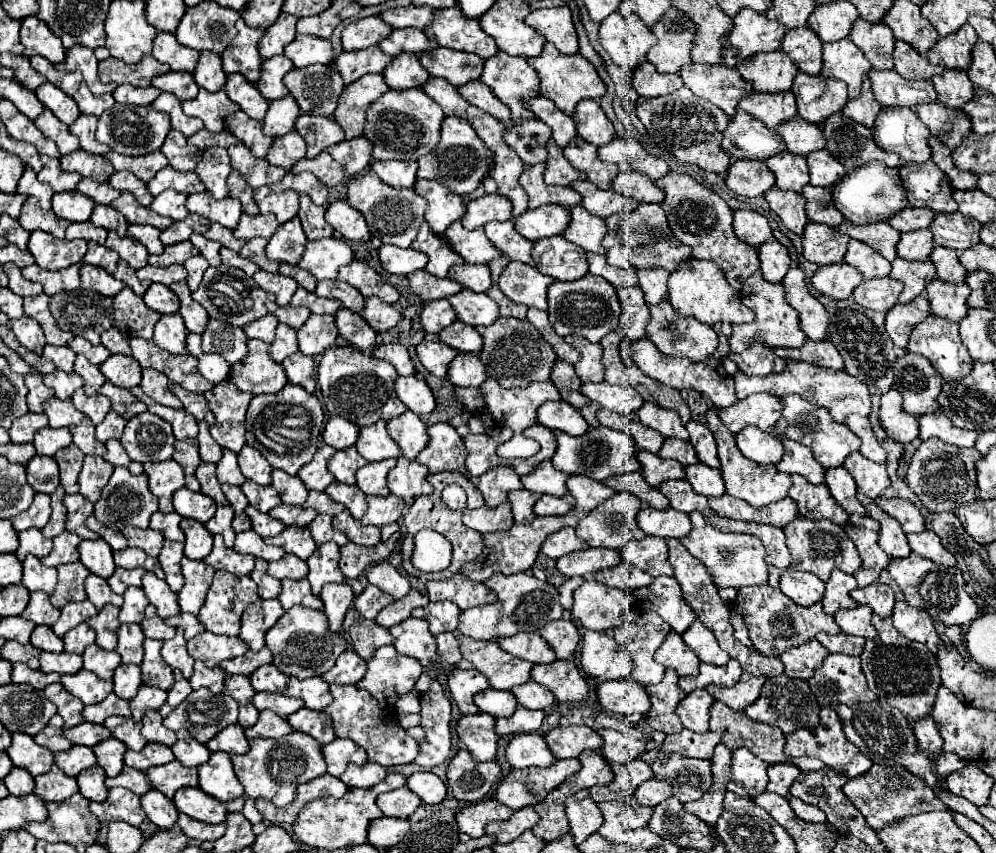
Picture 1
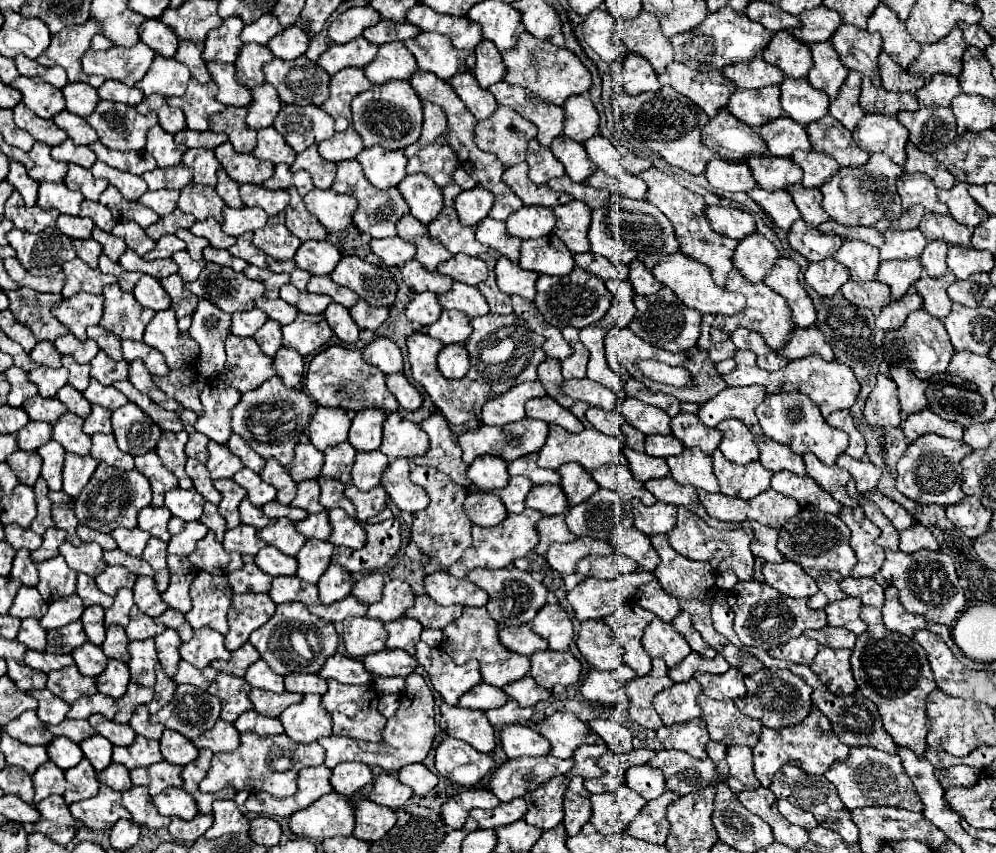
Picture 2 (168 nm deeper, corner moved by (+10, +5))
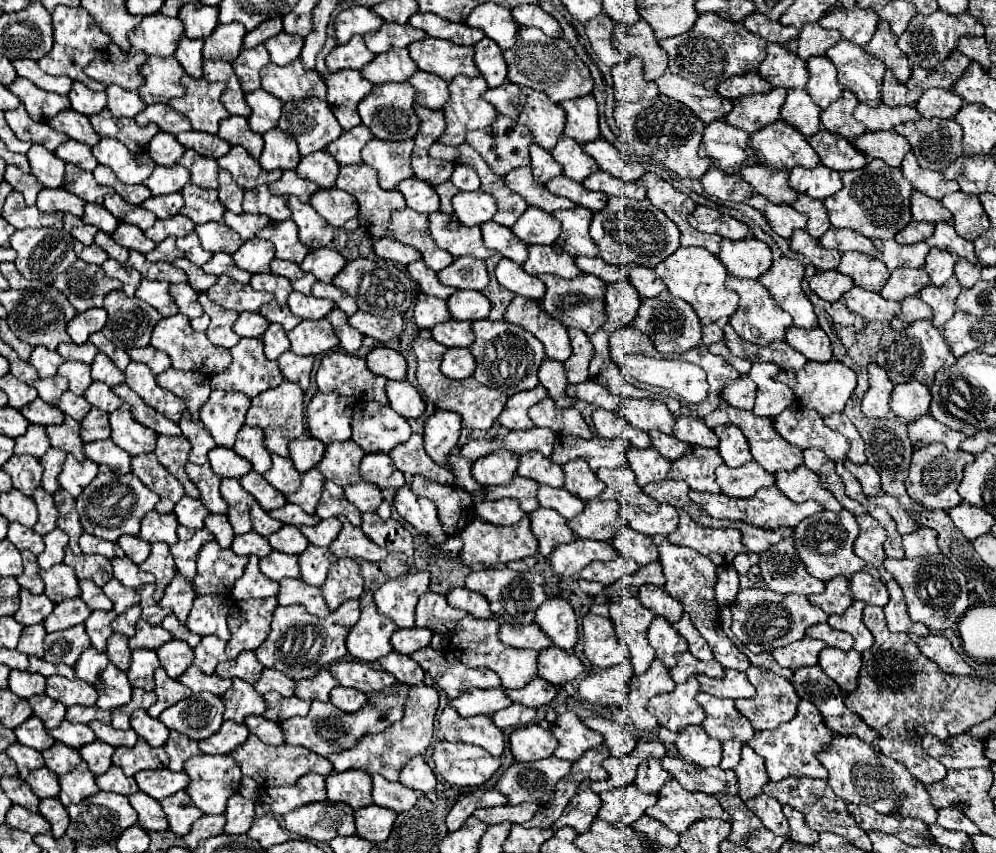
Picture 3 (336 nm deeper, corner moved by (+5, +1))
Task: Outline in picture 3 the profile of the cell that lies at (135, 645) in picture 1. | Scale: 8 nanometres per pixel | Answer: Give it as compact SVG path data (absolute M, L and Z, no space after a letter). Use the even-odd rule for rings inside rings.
M114 633L108 639L108 647L106 647L106 655L110 659L110 663L114 663L118 669L128 671L130 667L130 649L128 649L128 637L122 633Z

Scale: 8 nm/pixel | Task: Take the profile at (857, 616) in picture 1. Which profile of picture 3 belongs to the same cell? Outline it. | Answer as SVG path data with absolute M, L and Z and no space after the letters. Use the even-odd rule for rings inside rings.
M854 601L842 615L830 615L828 617L828 625L832 629L838 631L846 631L854 637L854 649L864 653L866 649L870 649L870 645L874 643L872 633L868 631L868 627L862 623L862 609L866 607L866 603L862 601Z

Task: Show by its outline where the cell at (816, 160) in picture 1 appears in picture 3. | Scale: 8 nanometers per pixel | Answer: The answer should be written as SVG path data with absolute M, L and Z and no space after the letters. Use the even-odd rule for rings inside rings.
M818 165L814 169L794 167L790 171L788 183L798 193L806 193L816 199L826 199L842 189L842 175L824 165Z

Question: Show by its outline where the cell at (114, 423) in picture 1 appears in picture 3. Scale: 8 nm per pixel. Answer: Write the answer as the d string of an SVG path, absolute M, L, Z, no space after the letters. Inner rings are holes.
M94 409L80 421L80 437L82 441L98 441L98 439L108 439L110 437L110 421L108 413Z

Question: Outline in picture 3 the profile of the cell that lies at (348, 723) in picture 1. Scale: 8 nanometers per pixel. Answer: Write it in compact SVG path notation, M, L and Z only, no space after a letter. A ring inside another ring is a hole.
M338 685L330 691L330 701L332 701L332 705L336 705L338 709L342 709L346 713L356 713L370 703L368 697L362 691L342 687L342 685Z

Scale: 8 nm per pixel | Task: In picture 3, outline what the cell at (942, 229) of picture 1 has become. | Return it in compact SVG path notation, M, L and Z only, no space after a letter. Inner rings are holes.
M936 223L936 229L932 233L932 237L926 239L926 243L930 247L938 247L938 249L946 249L958 257L964 257L972 263L976 263L976 255L974 255L974 245L972 241L962 239L952 223Z

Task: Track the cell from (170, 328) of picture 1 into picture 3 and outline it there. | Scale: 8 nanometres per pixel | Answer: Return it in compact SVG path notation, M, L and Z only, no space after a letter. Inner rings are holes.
M182 313L160 319L152 331L150 345L154 349L160 349L166 355L170 355L172 367L180 369L180 371L200 371L200 373L210 375L210 373L214 373L214 369L226 369L230 365L230 351L218 349L216 345L210 345L208 337L204 333L192 331L190 321Z

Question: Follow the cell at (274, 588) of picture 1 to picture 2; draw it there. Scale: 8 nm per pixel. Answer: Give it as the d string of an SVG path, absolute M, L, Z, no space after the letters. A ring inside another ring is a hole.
M243 555L243 569L229 573L229 585L233 593L267 593L271 577L265 575L253 561L253 555Z

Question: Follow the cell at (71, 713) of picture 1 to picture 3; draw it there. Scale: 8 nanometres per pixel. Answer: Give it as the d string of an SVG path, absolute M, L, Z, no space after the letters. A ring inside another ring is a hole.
M38 695L38 697L32 697L30 699L30 705L34 709L34 715L40 717L44 721L44 727L46 729L54 729L62 723L64 715L66 715L66 707L60 703L60 701L54 701L50 699L48 695Z

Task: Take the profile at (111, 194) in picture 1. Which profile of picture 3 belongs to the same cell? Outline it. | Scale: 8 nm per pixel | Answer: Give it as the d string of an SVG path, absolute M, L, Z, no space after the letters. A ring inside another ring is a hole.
M72 163L66 165L66 175L64 175L64 185L62 187L66 191L82 197L84 201L90 201L90 203L102 203L104 195L114 191L110 187L98 185L90 171L84 171L84 169L80 169L80 167L72 165Z

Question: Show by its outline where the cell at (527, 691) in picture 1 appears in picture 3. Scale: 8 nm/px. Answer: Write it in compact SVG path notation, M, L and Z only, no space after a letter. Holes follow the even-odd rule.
M540 677L532 679L526 687L520 687L520 689L508 689L506 695L514 701L514 703L520 703L520 705L526 705L526 707L542 707L542 705L548 705L554 697L556 697L556 687L548 681L542 681Z

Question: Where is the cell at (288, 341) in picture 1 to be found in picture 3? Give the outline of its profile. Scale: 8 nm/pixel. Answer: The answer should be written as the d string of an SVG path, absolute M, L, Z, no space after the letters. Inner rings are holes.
M270 323L270 327L262 335L262 343L264 343L264 355L272 361L276 361L284 351L290 349L290 341L288 341L282 325L278 325L278 323Z

